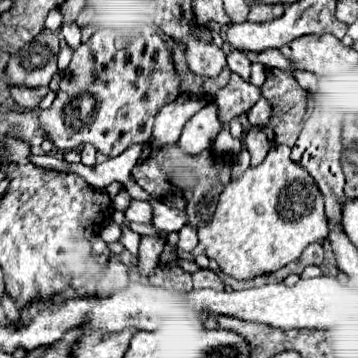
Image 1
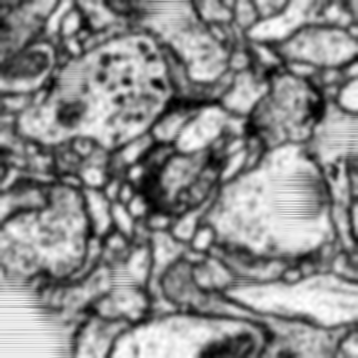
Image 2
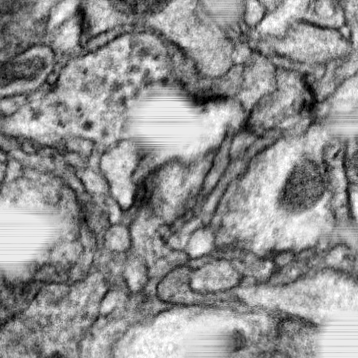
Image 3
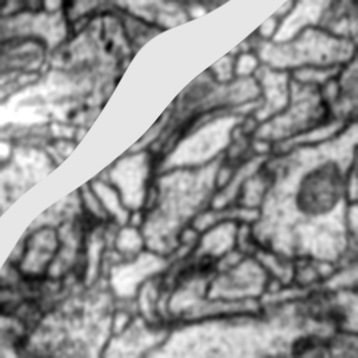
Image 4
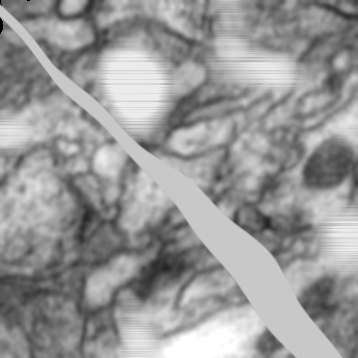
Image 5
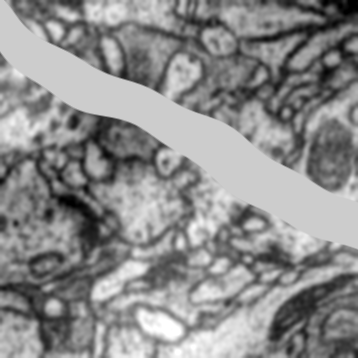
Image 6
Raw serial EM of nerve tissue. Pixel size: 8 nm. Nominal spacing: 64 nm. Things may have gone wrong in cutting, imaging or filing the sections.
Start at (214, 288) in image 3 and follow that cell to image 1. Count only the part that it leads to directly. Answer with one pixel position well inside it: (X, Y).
(206, 279)

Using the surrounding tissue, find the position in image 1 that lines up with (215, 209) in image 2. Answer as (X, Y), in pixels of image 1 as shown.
(219, 219)

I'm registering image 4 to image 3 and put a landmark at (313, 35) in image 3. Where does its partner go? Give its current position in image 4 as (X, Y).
(327, 45)

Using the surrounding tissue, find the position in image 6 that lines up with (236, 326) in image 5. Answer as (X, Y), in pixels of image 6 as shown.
(248, 325)

